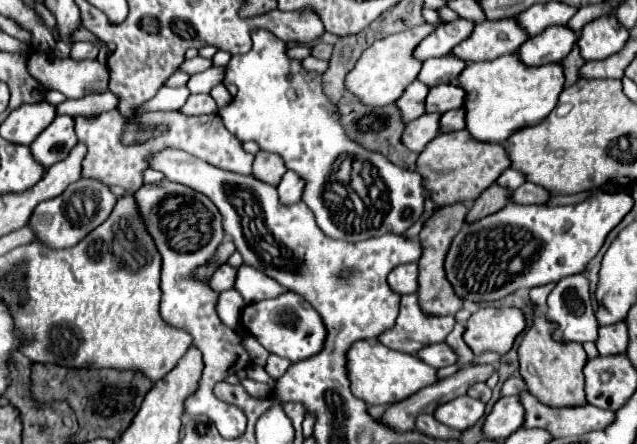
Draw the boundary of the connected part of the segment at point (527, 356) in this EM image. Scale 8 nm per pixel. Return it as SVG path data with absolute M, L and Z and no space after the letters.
M535 308L535 322L533 328L525 334L521 346L519 346L519 374L525 380L529 392L547 406L555 408L569 408L569 406L579 406L587 404L585 398L585 376L583 376L583 366L587 364L587 354L581 344L563 344L555 342L551 338L553 324L547 322L545 314Z

